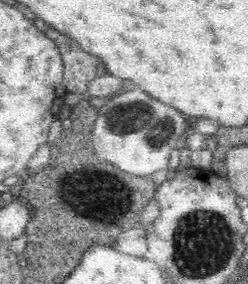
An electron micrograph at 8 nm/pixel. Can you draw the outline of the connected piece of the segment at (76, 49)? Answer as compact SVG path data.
M51 27L45 33L59 47L61 60L63 61L62 84L69 94L81 94L88 92L89 82L97 74L97 68L101 64L101 59L88 52L85 52L79 44L68 37L57 33Z

